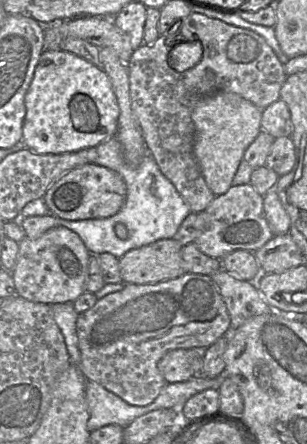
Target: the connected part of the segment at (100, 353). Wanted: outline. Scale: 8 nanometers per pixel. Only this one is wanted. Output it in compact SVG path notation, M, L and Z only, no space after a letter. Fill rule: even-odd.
M184 273L158 283L124 284L120 291L98 299L90 309L80 313L76 329L81 355L79 369L85 378L99 383L130 405L146 406L159 396L167 384L158 369L158 362L167 352L206 349L219 338L230 335L231 323L226 304L211 277Z

